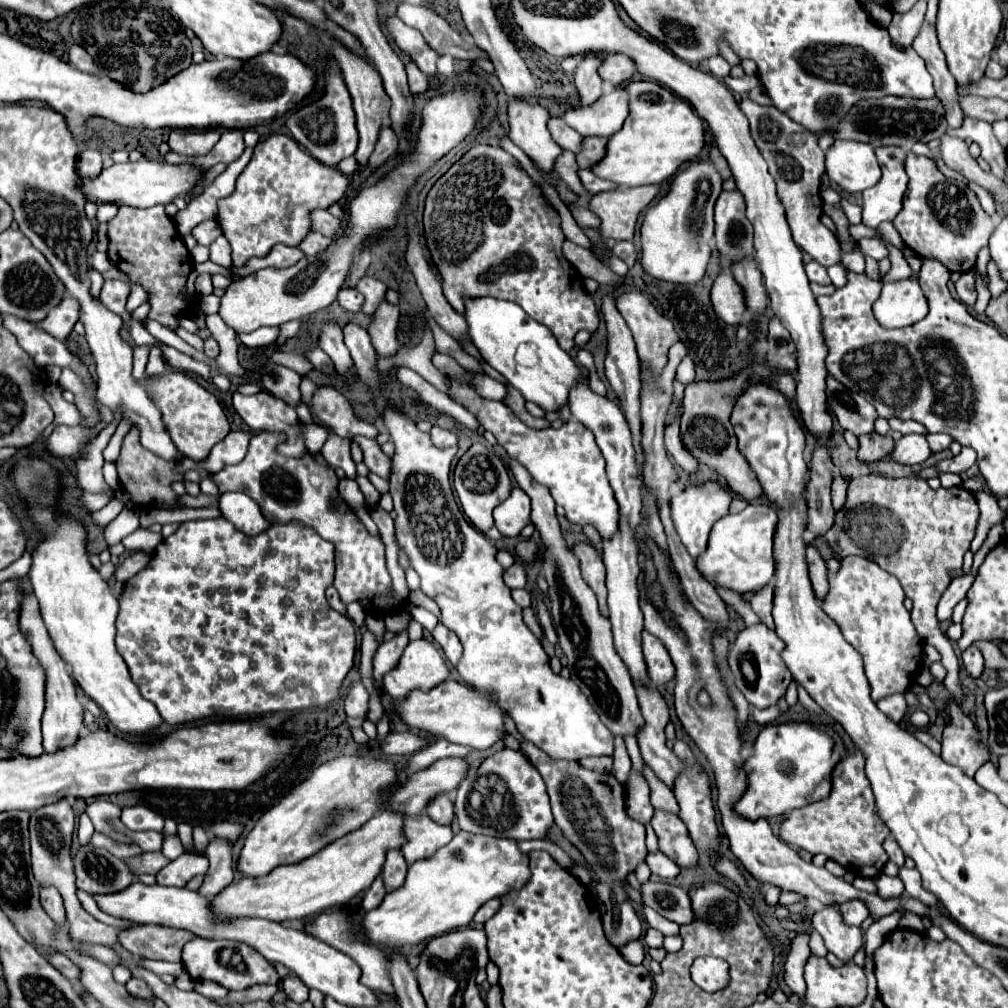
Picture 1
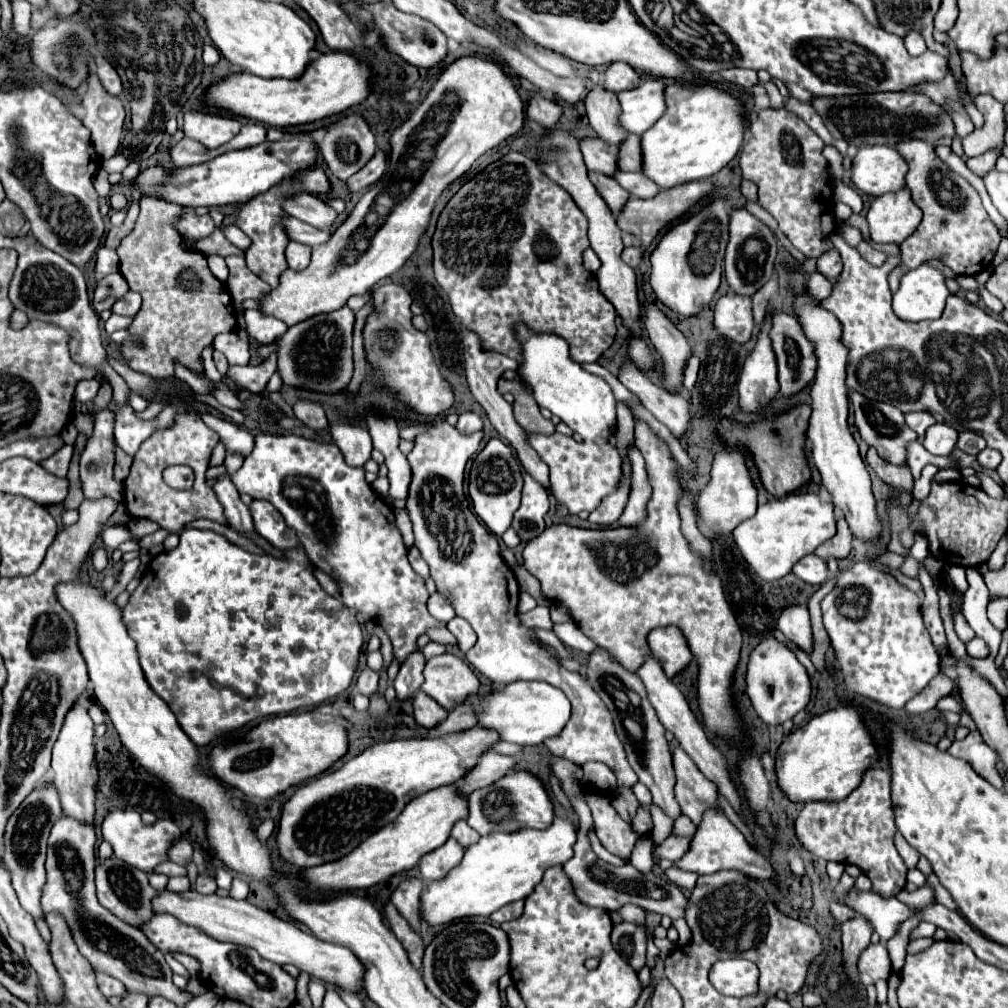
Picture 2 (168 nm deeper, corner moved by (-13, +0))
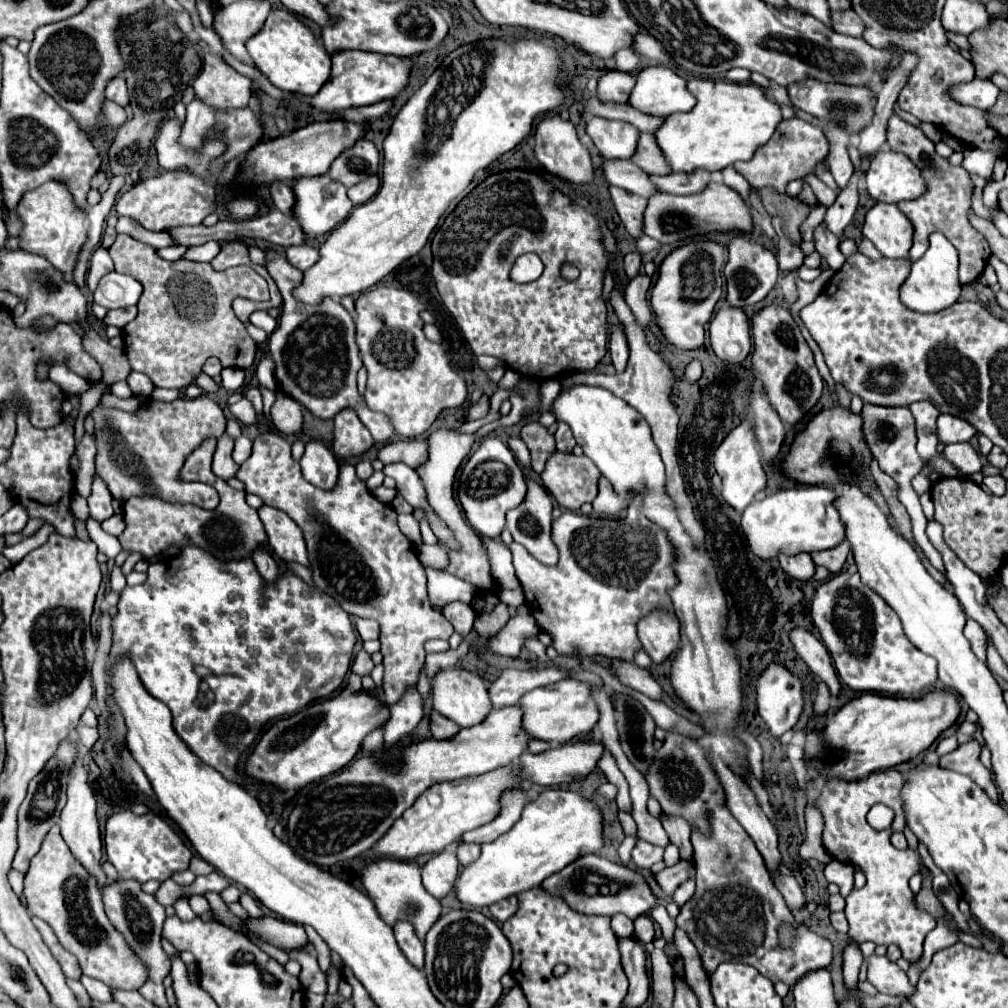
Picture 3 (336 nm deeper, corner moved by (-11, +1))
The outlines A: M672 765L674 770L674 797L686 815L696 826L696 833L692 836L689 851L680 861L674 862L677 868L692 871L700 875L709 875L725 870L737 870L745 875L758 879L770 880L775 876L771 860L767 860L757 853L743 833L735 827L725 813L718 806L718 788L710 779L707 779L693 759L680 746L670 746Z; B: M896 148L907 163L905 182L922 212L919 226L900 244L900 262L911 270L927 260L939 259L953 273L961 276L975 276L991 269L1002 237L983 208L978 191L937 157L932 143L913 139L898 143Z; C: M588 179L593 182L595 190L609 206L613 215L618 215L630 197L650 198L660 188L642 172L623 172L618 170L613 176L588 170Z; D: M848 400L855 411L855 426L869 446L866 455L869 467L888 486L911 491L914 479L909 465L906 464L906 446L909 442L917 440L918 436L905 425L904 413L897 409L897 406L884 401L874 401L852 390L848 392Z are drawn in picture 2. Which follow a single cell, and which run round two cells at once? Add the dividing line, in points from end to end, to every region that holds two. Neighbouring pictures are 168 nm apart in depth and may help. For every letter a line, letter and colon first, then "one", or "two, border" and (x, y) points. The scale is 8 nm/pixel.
A: two, border (717, 806), (712, 805), (708, 807), (701, 814), (700, 821), (695, 825)
B: one
C: two, border (613, 176), (621, 186), (630, 196)
D: two, border (869, 446), (872, 446), (883, 459), (890, 463), (905, 464)

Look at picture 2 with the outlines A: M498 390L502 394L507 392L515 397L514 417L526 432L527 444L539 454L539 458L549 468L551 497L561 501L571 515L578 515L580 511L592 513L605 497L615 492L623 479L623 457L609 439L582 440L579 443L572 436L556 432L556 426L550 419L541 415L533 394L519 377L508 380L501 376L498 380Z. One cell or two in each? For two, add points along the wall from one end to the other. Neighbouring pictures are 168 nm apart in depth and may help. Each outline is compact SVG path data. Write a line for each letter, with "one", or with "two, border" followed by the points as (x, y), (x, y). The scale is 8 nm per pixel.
A: two, border (526, 432), (545, 434), (556, 432)

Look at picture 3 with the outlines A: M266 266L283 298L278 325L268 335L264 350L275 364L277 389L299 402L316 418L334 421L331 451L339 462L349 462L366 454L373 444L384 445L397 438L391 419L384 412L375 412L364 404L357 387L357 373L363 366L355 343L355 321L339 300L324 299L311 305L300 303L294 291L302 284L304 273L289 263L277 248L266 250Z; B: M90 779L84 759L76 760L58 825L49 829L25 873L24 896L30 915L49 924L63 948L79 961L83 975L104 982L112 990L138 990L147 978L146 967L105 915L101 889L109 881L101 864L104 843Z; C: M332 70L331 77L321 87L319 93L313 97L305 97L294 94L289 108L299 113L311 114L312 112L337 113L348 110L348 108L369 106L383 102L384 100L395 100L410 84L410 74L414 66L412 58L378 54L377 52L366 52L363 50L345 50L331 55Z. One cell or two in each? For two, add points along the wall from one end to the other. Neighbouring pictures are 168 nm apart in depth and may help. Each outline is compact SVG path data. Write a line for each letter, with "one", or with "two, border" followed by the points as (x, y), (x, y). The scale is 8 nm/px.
A: two, border (334, 420), (334, 416), (339, 411), (344, 408), (350, 408), (370, 433), (374, 442)
B: two, border (58, 825), (60, 836), (70, 853), (86, 869), (100, 890)
C: one

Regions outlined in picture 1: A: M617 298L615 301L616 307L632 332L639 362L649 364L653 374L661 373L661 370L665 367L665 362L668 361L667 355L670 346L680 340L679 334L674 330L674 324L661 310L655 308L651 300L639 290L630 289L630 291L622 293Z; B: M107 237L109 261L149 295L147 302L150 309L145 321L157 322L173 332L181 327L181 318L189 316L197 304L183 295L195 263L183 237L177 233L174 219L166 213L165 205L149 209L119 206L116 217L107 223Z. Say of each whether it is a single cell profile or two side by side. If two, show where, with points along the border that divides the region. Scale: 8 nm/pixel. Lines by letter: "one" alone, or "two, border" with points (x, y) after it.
A: one
B: one

